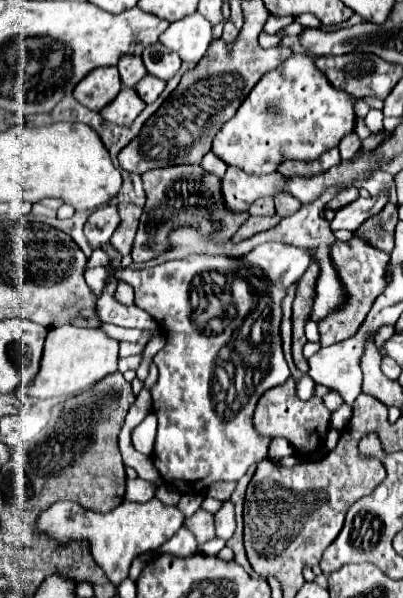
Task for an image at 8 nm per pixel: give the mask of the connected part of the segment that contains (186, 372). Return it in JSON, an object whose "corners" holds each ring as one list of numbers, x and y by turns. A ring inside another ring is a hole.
{"corners":[[268,242,256,246,250,254,242,258,226,258,226,256,208,256,208,254,196,254,188,256,184,260,174,260,166,262,154,268,120,268,120,270,108,270,105,267,88,268,84,278,92,292,98,296,106,284,108,274,114,274,118,280,128,282,134,288,136,294,136,306,146,310,158,326,162,328,168,344,164,350,160,350,154,356,154,364,158,366,158,382,150,388,152,392,152,412,158,418,158,434,156,434,156,444,154,444,154,454,152,462,158,468,160,476,168,486,178,490,180,494,188,492,198,492,204,488,204,484,212,484,218,480,240,480,250,464,260,462,268,458,268,448,270,448,270,438,260,436,254,426,252,426,252,412,258,402,258,398,274,386,280,386,288,380,290,370,284,362,282,346,280,346,280,316,282,316,282,298,286,294,286,288,292,286,296,280,302,278,306,268,310,266,312,256,306,250,300,250,290,244,282,242],[264,298,264,330,266,338,270,340,270,364,266,374,262,376,260,382,254,384,252,396,246,398,244,404,224,404,220,414,216,410,216,402,212,398,212,378,214,378,214,368,216,368,216,358,222,346,226,346,234,334,234,330,240,326,240,320,246,318,256,306,256,300]]}

